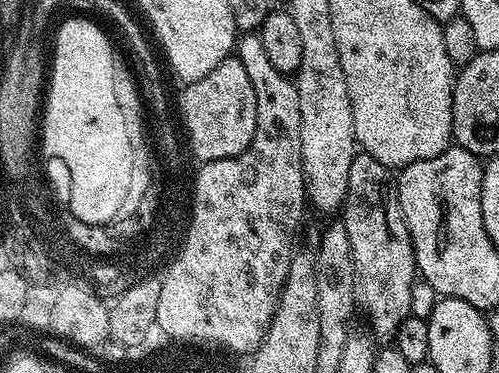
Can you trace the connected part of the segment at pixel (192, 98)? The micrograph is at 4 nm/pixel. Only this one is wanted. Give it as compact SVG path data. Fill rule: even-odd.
M235 58L219 62L211 74L188 81L184 88L180 97L185 101L193 134L191 152L198 156L198 161L231 158L247 150L255 134L255 86L251 86L251 77L243 70L243 62Z

